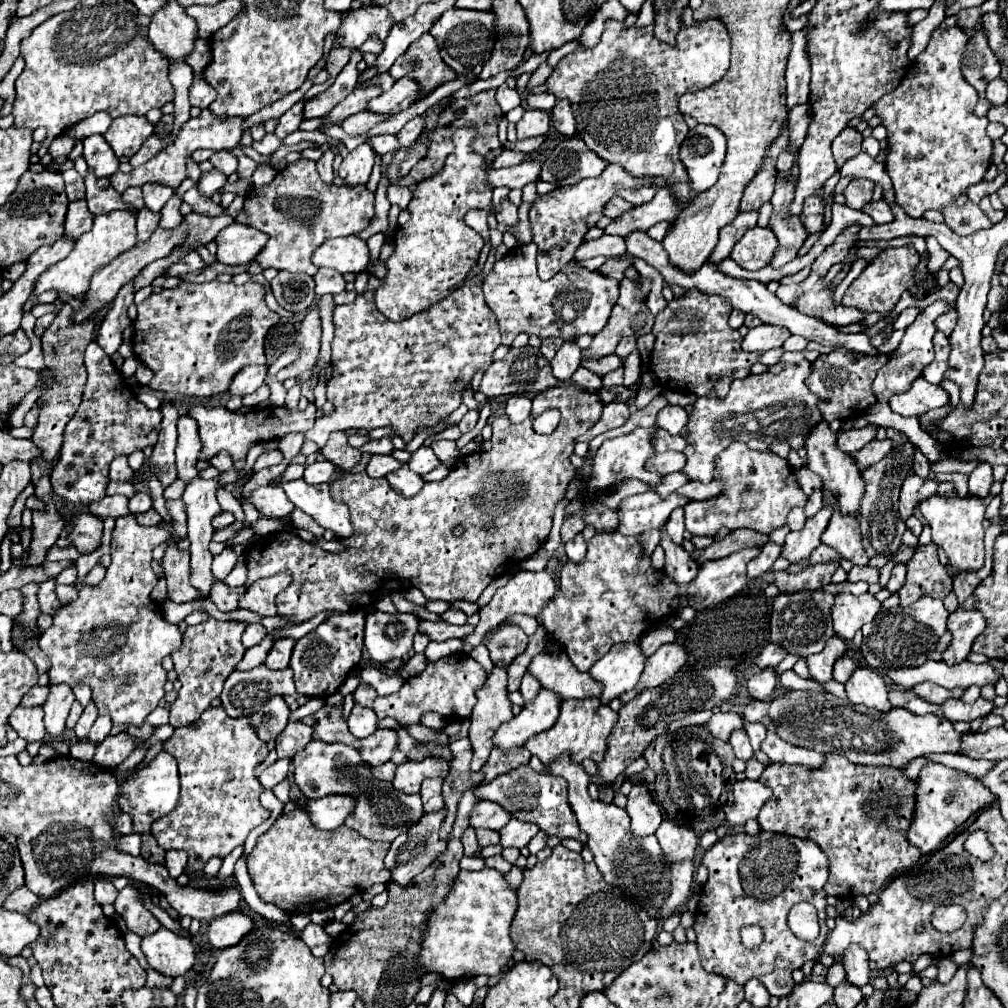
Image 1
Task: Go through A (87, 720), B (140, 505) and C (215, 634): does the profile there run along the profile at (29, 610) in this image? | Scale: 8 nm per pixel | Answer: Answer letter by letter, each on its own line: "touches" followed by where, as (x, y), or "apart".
A: apart
B: apart
C: apart

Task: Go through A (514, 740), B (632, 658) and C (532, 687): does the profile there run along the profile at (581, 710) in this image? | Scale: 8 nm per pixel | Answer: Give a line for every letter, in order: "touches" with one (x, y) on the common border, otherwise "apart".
A: touches (548, 728)
B: touches (602, 703)
C: apart

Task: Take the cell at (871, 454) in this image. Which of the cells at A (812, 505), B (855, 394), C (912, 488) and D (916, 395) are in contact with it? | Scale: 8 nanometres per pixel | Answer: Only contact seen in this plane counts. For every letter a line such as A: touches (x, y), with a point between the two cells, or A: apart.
A: apart
B: apart
C: apart
D: apart

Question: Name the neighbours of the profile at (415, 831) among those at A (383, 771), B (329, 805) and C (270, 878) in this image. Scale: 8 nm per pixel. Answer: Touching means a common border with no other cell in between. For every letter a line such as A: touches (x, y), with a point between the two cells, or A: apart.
A: apart
B: apart
C: touches (385, 865)

